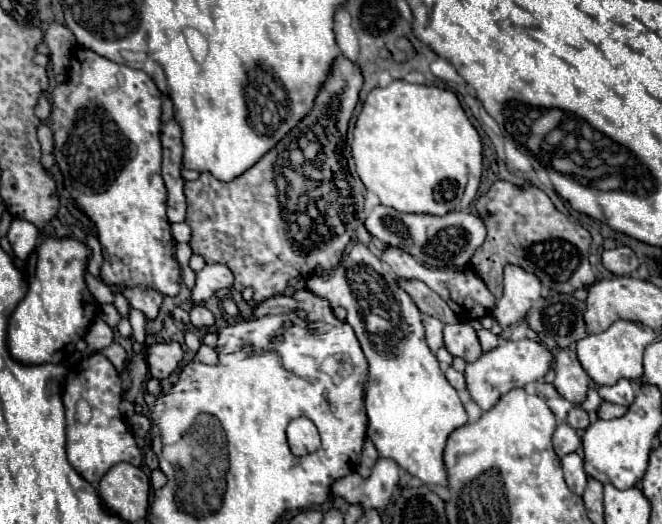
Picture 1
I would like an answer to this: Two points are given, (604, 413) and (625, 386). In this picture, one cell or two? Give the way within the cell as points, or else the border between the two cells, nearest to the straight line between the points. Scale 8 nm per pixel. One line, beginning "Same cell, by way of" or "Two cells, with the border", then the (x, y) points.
Two cells, with the border (602, 401), (628, 407)

